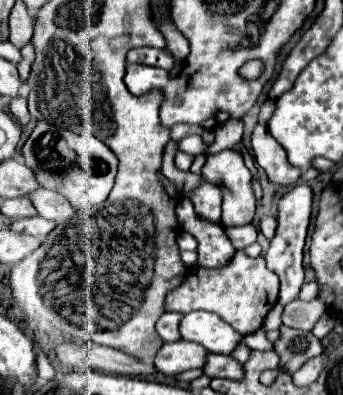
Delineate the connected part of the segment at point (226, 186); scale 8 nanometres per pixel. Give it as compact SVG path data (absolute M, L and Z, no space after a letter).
M221 150L217 154L207 154L207 162L201 170L203 178L211 184L217 184L223 196L223 216L221 224L223 226L241 226L241 224L251 224L255 216L255 196L251 188L251 172L243 162L243 156L235 150Z

